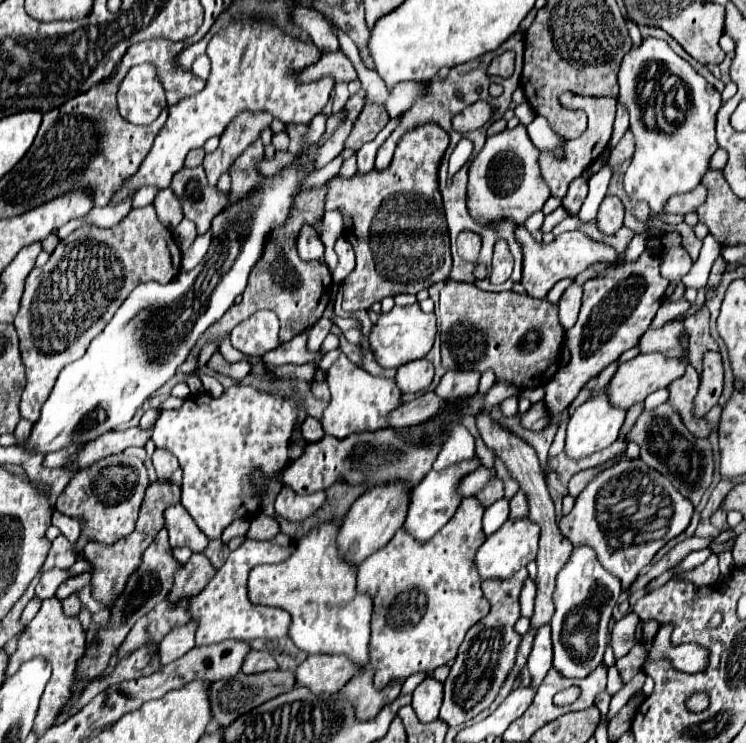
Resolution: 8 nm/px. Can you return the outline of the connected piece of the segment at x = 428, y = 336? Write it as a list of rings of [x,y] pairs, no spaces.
[[[419,304],[413,306],[395,306],[391,312],[381,312],[379,320],[373,324],[369,334],[369,348],[381,368],[399,368],[407,362],[425,358],[427,352],[433,348],[437,334],[435,314],[425,314]]]

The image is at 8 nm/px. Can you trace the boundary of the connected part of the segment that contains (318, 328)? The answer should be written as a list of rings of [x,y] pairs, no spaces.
[[[321,318],[315,326],[311,326],[309,332],[307,332],[309,334],[309,338],[307,338],[307,350],[309,352],[317,352],[319,346],[321,346],[321,342],[329,334],[329,330],[331,330],[331,322],[327,318]]]

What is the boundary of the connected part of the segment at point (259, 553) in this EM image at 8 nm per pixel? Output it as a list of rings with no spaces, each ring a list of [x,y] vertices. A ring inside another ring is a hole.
[[[277,534],[271,540],[259,542],[259,540],[245,540],[243,546],[239,546],[235,552],[229,554],[225,566],[211,578],[211,582],[205,586],[197,598],[189,600],[189,614],[193,620],[199,622],[197,628],[197,646],[209,646],[209,644],[219,644],[223,640],[253,640],[253,638],[281,638],[287,636],[289,630],[289,614],[285,610],[277,610],[271,606],[259,606],[251,604],[247,598],[247,574],[251,568],[257,564],[273,564],[273,562],[283,562],[293,554],[295,542],[285,536]]]

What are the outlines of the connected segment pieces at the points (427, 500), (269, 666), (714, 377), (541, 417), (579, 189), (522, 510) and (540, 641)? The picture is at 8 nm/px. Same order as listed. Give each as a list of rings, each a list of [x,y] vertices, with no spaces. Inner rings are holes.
[[[471,458],[471,460],[465,460],[465,462],[459,462],[451,468],[445,468],[441,472],[435,472],[431,470],[415,488],[413,488],[413,500],[409,504],[409,514],[407,514],[407,520],[405,520],[405,530],[409,530],[419,542],[425,542],[429,540],[437,530],[441,530],[455,514],[455,510],[459,508],[463,496],[459,494],[459,482],[477,470],[477,466],[481,466],[481,460],[479,458]]]
[[[251,650],[245,656],[245,662],[241,666],[243,674],[259,674],[259,672],[267,672],[267,670],[275,670],[277,662],[269,652],[261,652],[261,650]]]
[[[707,352],[703,358],[701,386],[695,398],[695,416],[707,414],[723,392],[723,364],[719,352]]]
[[[545,402],[533,404],[531,410],[521,416],[521,424],[523,424],[525,428],[529,428],[529,430],[535,430],[535,432],[547,428],[547,426],[551,424],[551,416],[549,416],[549,410],[547,410]]]
[[[577,178],[577,180],[571,182],[569,192],[567,192],[567,196],[563,198],[563,206],[565,206],[571,214],[577,214],[579,208],[581,208],[581,204],[583,204],[583,200],[585,200],[585,196],[587,196],[587,180],[585,180],[585,178]]]
[[[519,490],[513,498],[511,498],[511,518],[523,518],[527,516],[527,494],[523,490]]]
[[[545,624],[541,626],[541,630],[535,636],[533,642],[533,650],[527,658],[527,668],[533,676],[533,682],[537,682],[537,686],[543,682],[545,674],[551,670],[553,664],[553,648],[551,648],[551,626]]]

